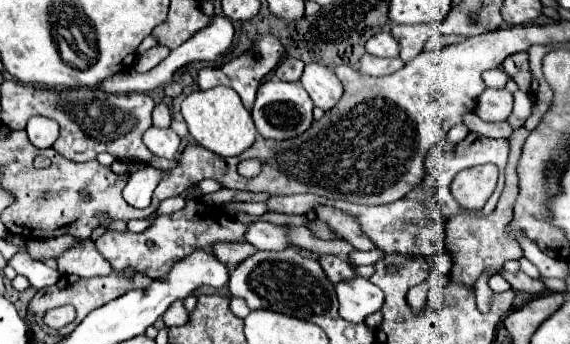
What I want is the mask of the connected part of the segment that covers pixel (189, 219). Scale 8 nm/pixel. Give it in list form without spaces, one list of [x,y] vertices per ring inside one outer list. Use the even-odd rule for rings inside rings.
[[[191,186],[183,210],[179,210],[175,214],[169,214],[169,216],[155,218],[153,224],[145,232],[139,232],[139,234],[133,234],[129,230],[127,232],[107,230],[101,238],[95,240],[95,248],[101,252],[101,256],[105,260],[111,262],[111,266],[115,270],[131,266],[137,272],[141,272],[145,276],[151,276],[153,280],[155,278],[163,278],[165,274],[169,274],[169,268],[173,268],[173,264],[177,260],[183,260],[185,256],[193,254],[195,248],[199,248],[203,252],[213,252],[213,244],[215,242],[245,240],[247,224],[231,218],[229,214],[225,214],[217,206],[215,206],[215,210],[211,210],[211,214],[207,210],[209,210],[209,206],[203,204],[199,188]],[[147,242],[153,242],[155,246],[149,248]]]

